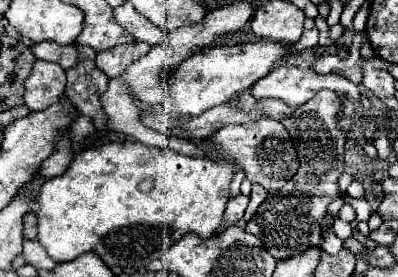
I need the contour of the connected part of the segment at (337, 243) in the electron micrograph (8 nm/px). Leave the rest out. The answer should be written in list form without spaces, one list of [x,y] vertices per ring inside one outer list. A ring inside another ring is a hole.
[[[330,227],[323,233],[321,245],[328,254],[336,255],[342,250],[343,241],[334,234],[333,229]]]

